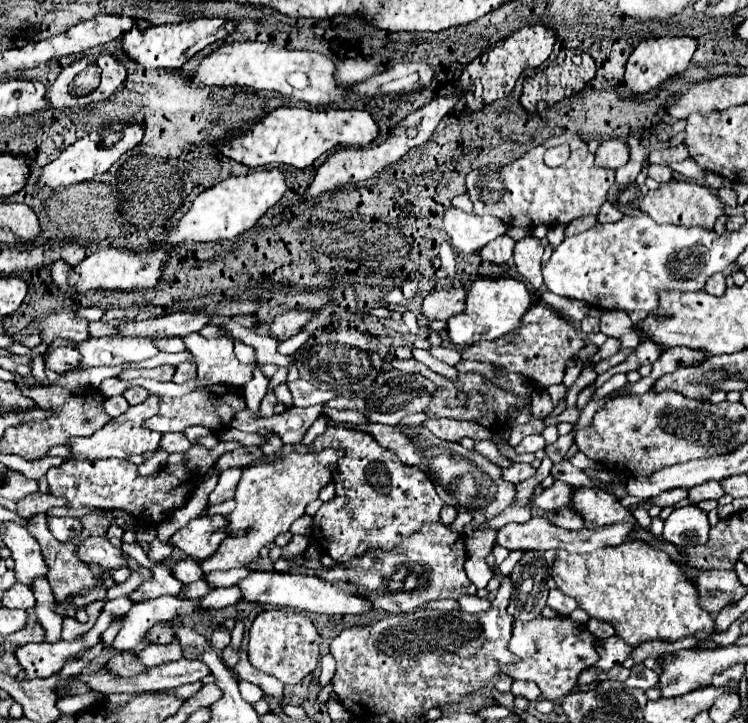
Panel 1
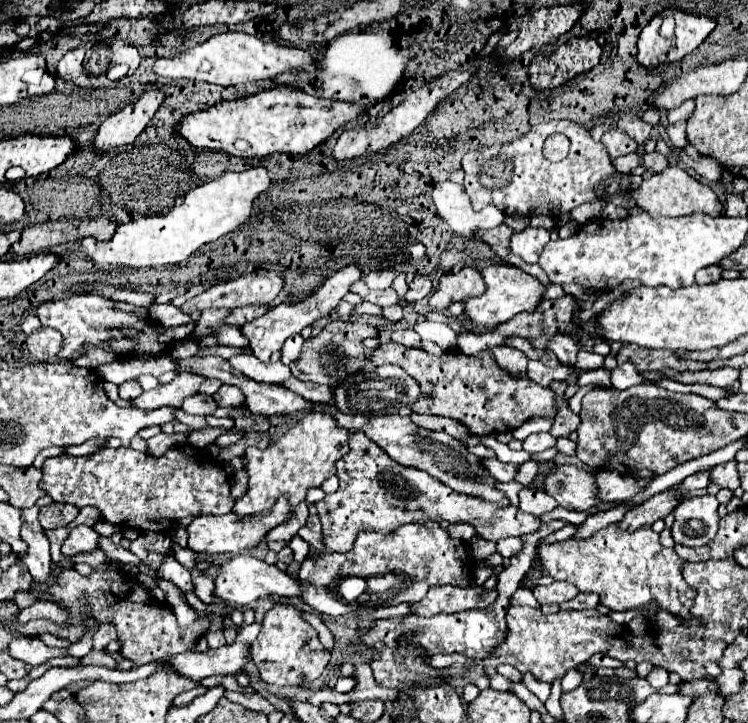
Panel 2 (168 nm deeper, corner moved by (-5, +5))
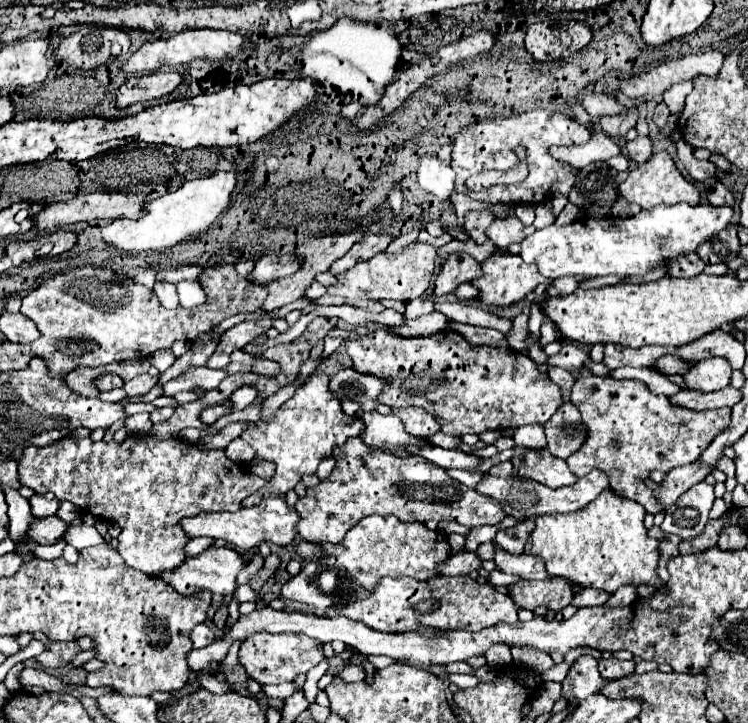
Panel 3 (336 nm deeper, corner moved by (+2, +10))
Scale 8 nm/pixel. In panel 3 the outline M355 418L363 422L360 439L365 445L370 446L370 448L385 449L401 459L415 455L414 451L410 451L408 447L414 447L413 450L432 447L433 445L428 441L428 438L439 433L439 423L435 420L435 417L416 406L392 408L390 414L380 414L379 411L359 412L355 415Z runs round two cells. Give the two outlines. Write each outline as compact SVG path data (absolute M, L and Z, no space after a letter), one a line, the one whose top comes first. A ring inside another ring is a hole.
M416 406L392 408L392 414L402 420L407 433L414 438L430 438L439 433L439 423L426 410Z
M365 411L359 412L355 418L363 422L360 439L370 448L385 449L398 458L407 459L415 455L408 447L423 450L433 446L428 438L414 438L407 433L402 420L392 412L380 414L379 411Z

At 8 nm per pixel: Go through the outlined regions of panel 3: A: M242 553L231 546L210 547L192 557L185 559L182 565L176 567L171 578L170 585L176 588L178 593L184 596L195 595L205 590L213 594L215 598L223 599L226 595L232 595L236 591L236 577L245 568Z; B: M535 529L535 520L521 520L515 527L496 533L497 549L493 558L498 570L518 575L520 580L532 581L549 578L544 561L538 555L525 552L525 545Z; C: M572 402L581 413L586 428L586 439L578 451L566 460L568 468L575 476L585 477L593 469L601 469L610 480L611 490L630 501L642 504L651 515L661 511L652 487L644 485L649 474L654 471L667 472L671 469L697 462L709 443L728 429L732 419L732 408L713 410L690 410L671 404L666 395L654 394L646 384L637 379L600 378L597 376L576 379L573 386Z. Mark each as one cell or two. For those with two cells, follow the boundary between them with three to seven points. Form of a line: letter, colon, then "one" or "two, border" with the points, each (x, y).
A: one
B: two, border (497, 546), (514, 554), (524, 552)
C: one

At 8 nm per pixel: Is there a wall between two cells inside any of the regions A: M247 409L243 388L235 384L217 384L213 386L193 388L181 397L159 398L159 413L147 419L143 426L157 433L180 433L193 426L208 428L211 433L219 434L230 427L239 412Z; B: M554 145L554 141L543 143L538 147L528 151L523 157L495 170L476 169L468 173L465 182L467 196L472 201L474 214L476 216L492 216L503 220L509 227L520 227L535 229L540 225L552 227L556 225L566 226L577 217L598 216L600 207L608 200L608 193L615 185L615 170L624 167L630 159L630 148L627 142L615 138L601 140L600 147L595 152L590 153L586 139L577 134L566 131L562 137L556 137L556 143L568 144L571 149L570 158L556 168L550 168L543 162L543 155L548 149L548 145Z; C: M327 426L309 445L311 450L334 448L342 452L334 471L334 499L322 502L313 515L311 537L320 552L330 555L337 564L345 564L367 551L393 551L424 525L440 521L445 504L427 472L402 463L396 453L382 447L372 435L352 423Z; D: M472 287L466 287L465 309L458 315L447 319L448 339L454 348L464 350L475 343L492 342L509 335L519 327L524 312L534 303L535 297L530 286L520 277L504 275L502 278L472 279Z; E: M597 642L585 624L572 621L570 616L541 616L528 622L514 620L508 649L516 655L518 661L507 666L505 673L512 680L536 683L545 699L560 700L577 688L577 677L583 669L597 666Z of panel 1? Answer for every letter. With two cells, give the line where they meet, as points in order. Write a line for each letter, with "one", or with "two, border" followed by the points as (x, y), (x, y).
A: one
B: two, border (595, 155), (594, 162), (598, 166), (614, 170)
C: one
D: one
E: one

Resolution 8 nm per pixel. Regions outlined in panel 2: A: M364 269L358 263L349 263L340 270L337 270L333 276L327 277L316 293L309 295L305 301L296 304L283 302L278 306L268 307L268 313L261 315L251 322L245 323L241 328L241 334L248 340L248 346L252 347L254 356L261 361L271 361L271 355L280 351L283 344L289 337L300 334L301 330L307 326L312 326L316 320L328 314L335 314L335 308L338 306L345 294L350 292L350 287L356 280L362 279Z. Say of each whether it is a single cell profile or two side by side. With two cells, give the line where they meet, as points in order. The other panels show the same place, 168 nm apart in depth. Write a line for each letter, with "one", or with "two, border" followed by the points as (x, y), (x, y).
A: one

